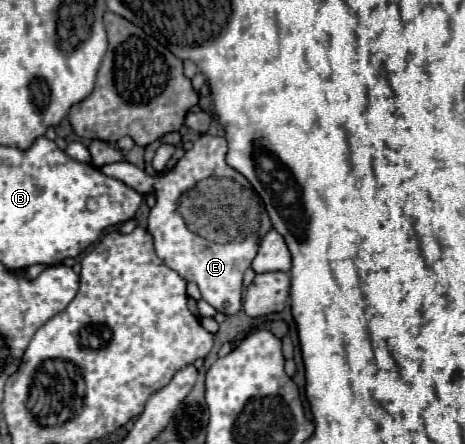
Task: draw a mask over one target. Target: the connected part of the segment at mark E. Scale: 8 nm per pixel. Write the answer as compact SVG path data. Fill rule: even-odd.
M200 135L194 147L186 151L184 157L180 157L168 173L148 175L144 169L126 161L104 165L100 171L108 177L120 179L138 193L152 193L156 197L156 207L148 215L148 231L154 237L156 255L180 277L196 283L202 299L216 307L216 311L224 315L234 315L242 307L242 275L250 267L260 247L258 229L262 227L262 221L268 219L260 195L252 189L248 179L244 179L236 169L232 169L224 159L226 139L214 135ZM180 193L182 201L178 201ZM176 205L182 217L176 213ZM202 237L206 237L208 241Z

